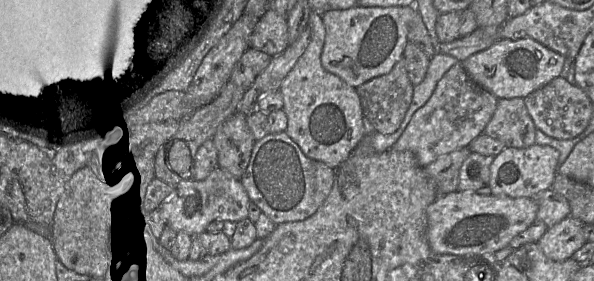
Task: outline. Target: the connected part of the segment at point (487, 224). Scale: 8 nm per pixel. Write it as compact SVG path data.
M454 191L439 195L427 210L426 238L437 254L493 255L509 247L511 240L536 222L538 204L532 197L480 195Z

